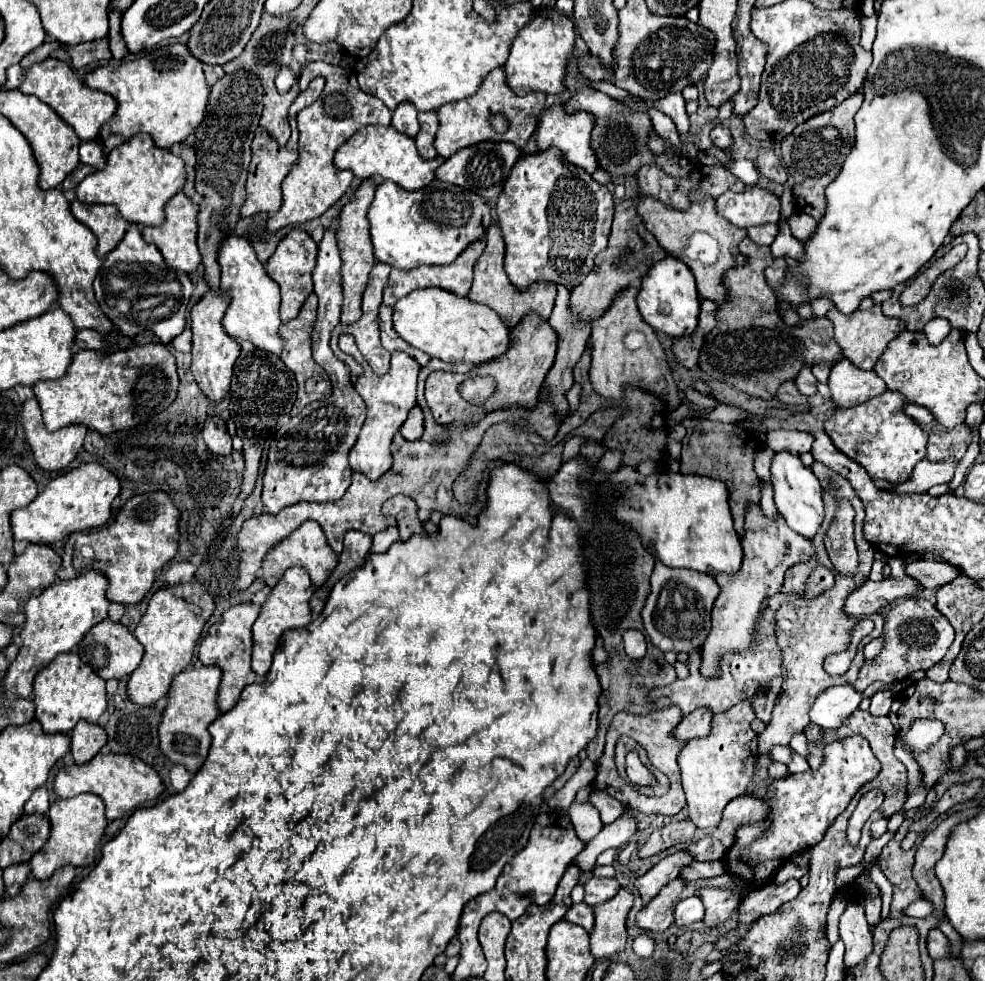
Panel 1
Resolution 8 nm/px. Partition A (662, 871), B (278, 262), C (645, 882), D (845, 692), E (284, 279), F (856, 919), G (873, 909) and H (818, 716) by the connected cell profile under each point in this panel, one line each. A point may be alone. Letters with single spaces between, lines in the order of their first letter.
A C
B E
D H
F
G

